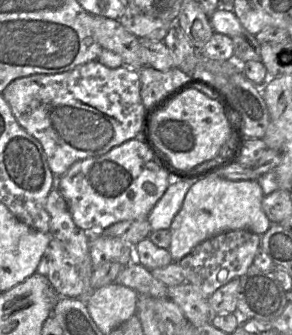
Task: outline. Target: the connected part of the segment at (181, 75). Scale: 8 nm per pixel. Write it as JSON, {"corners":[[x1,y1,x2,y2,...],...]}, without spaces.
{"corners":[[145,66,138,72,141,82,141,99,145,108,191,77,177,67,168,71,159,71]]}

